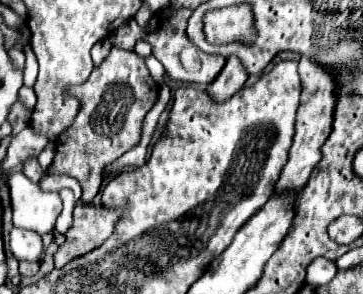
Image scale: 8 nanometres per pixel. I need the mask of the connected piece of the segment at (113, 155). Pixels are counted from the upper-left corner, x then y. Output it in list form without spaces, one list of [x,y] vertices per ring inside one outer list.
[[[111,48],[103,64],[93,68],[87,82],[75,86],[75,98],[81,104],[79,112],[73,124],[57,136],[55,160],[49,172],[77,178],[83,188],[81,200],[89,204],[101,188],[105,168],[139,142],[143,118],[157,100],[157,86],[143,58],[131,50]]]

